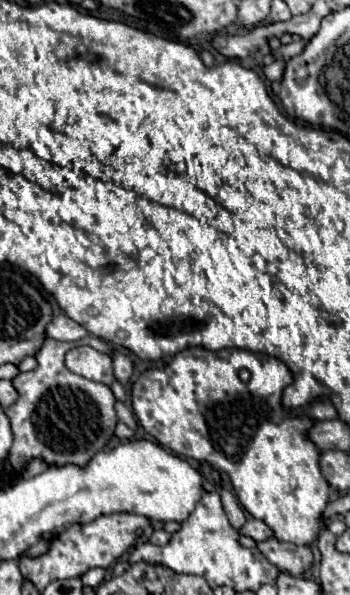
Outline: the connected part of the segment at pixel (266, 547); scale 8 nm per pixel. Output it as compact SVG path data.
M269 538L263 542L257 542L257 548L263 552L263 556L277 566L281 572L289 572L293 576L303 574L313 560L313 554L309 546L297 546L289 542L279 542L277 538Z

